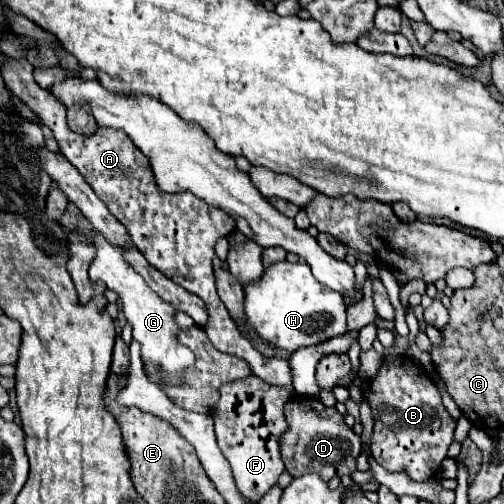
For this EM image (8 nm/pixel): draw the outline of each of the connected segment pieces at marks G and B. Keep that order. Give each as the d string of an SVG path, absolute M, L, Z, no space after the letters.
M98 234L94 238L94 246L96 246L96 258L90 266L92 280L104 282L110 290L114 290L120 296L124 316L132 324L132 336L134 336L134 340L138 340L142 344L142 360L152 362L152 364L160 366L162 370L166 370L170 384L180 384L180 374L184 372L184 368L194 366L194 354L190 352L190 348L182 346L176 340L176 334L180 330L174 322L176 310L172 310L172 306L168 306L168 302L164 302L156 292L152 292L150 286L144 282L144 278L140 278L140 274L136 274L132 270L132 266L128 266L128 262L124 262L124 252L118 246L104 242L102 234Z
M396 356L390 362L384 360L378 374L362 388L362 400L372 408L374 460L388 472L406 472L416 482L436 476L452 444L456 420L444 408L436 384L422 368L408 356Z

